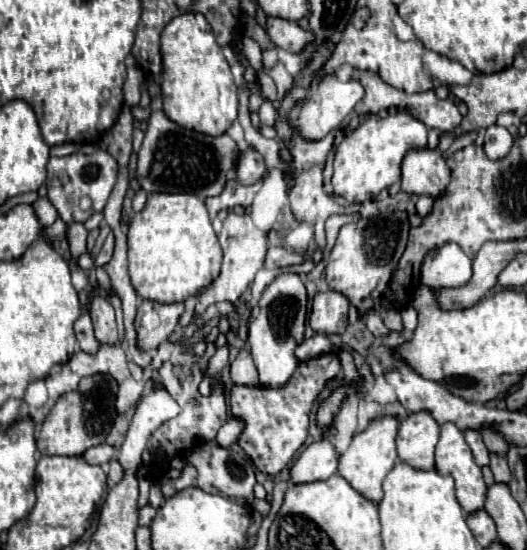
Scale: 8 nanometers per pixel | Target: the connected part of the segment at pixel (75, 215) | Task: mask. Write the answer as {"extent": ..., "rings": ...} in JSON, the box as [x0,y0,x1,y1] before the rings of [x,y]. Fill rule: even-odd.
{"extent":[47,146,117,224],"rings":[[[83,146],[79,152],[63,158],[49,158],[47,162],[47,198],[57,208],[61,220],[65,224],[73,222],[85,222],[91,214],[103,212],[107,198],[115,186],[117,180],[117,162],[115,158],[99,150],[95,146]],[[87,196],[91,200],[91,208],[81,208],[81,198]]]}

